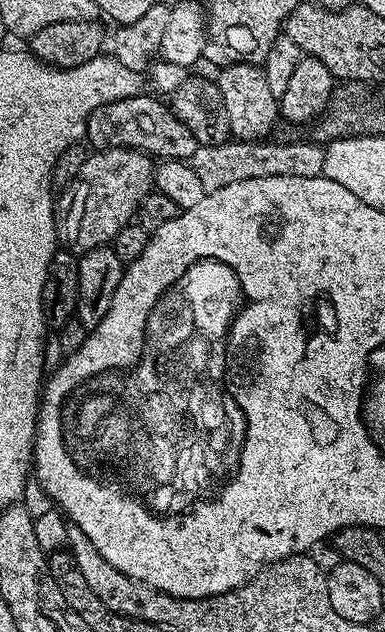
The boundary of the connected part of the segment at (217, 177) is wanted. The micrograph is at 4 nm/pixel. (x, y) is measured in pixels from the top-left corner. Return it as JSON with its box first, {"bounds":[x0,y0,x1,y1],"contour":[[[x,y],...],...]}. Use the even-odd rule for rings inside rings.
{"bounds":[191,139,326,193],"contour":[[[230,139],[222,145],[202,145],[195,151],[191,164],[199,183],[206,193],[219,191],[227,183],[239,183],[243,179],[259,179],[271,175],[295,175],[296,177],[319,177],[325,172],[326,150],[317,143],[302,139],[296,143],[262,143]]]}

